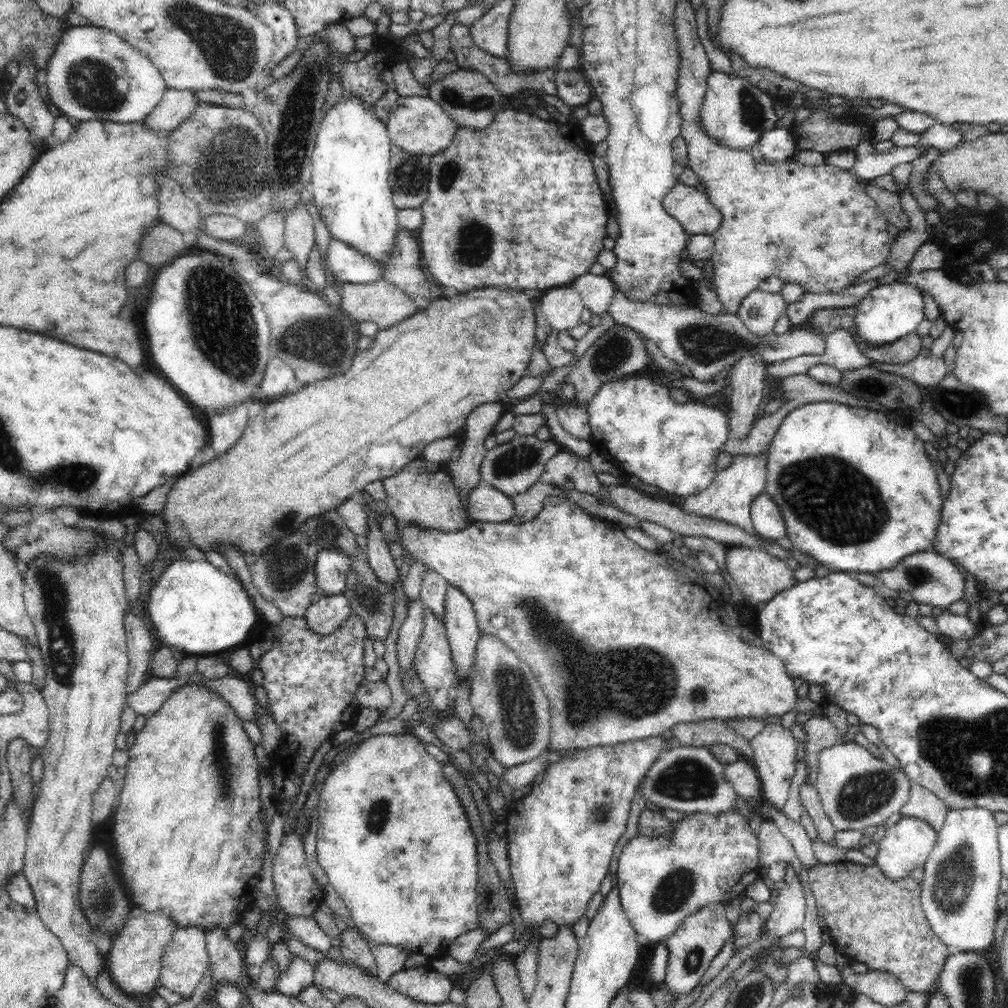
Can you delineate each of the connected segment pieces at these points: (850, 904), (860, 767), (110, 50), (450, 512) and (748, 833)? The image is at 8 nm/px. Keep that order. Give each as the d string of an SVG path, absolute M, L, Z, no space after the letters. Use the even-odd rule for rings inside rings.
M839 861L835 863L818 863L813 867L808 868L807 875L809 878L810 888L813 892L813 897L816 899L816 909L820 919L824 919L828 925L826 931L829 932L830 938L832 938L835 950L838 953L846 956L850 961L863 965L864 969L884 971L896 976L900 983L904 986L907 992L920 992L928 996L931 993L935 981L940 977L940 972L943 972L946 960L953 950L940 941L939 937L932 931L931 924L928 923L927 917L923 912L923 906L921 904L921 884L918 881L912 879L912 877L902 877L901 879L890 879L890 877L884 875L882 869L878 865L864 866L862 864L856 864L850 861Z
M855 741L838 742L822 749L818 762L815 787L824 812L837 831L862 831L867 826L880 826L909 799L911 781L906 773L874 757Z
M92 24L84 26L66 26L60 40L58 40L55 45L54 52L46 64L46 87L48 91L45 93L44 98L50 100L51 104L56 106L56 109L60 109L60 112L64 112L68 116L72 116L79 122L86 122L92 119L100 119L102 121L111 120L112 122L118 123L132 123L132 122L141 122L148 113L152 112L153 108L160 102L163 94L166 92L167 84L161 76L161 72L158 71L155 64L152 64L152 61L144 56L137 48L134 48L131 44L128 44L125 40L122 40L115 32L106 30L104 28L96 27Z
M420 457L404 466L400 472L381 481L386 490L386 507L396 517L397 526L414 523L422 528L456 532L464 530L470 524L447 466Z
M733 807L722 814L688 813L688 816L674 822L674 830L668 836L652 838L636 834L624 846L619 856L617 875L613 878L628 921L638 935L655 945L668 940L684 918L704 906L726 906L742 893L748 894L751 884L759 878L759 870L759 840L754 836L748 820Z

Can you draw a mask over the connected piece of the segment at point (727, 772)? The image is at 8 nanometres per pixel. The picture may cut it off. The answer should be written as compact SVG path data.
M740 758L736 762L725 765L723 775L734 787L737 796L742 796L747 802L750 798L761 801L761 782L752 763Z

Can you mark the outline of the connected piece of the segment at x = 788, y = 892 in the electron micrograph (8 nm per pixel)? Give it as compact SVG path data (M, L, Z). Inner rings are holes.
M790 863L786 864L785 870L785 885L779 890L776 906L764 923L764 934L775 940L803 930L805 922L807 905L802 885Z

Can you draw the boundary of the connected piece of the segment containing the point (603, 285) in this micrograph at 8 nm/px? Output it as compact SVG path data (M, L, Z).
M589 272L575 278L570 286L578 291L584 306L598 316L606 313L616 290L608 274L594 275Z

